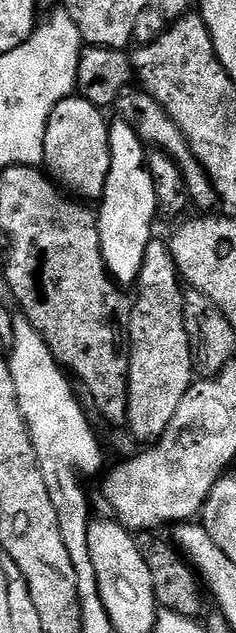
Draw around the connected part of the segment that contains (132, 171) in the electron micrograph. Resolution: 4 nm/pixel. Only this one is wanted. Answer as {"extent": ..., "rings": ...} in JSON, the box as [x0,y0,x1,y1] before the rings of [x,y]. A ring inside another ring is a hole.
{"extent":[97,118,158,285],"rings":[[[120,118],[109,126],[109,153],[111,170],[107,174],[105,194],[99,204],[97,225],[105,269],[118,285],[136,285],[143,266],[143,254],[154,239],[153,219],[158,219],[155,186],[147,167],[147,148],[141,139]]]}

